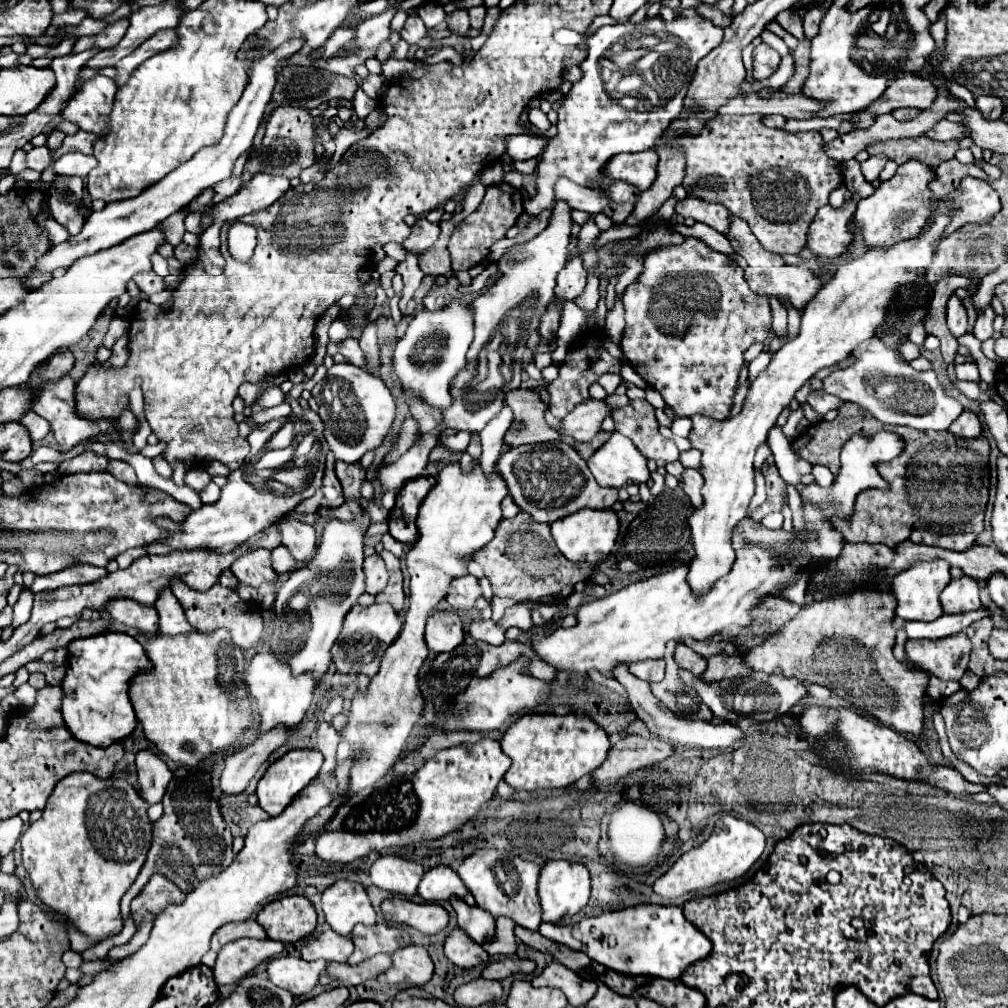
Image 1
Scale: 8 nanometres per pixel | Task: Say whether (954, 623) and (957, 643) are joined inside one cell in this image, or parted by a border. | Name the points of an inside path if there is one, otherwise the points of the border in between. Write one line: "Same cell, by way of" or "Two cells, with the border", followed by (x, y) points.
Two cells, with the border (909, 639), (937, 640), (938, 638), (945, 638), (946, 636), (965, 631)

